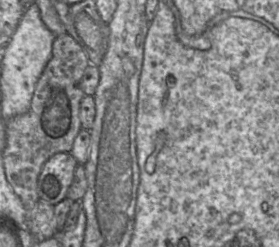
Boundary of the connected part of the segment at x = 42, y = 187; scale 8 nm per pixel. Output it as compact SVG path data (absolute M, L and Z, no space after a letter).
M59 152L43 165L38 177L37 190L40 200L55 205L66 198L78 162L70 152Z

